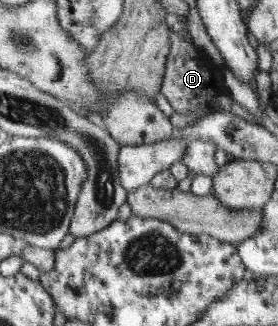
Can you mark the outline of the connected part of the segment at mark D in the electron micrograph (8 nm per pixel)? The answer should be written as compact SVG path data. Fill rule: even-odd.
M171 29L171 50L167 56L166 74L163 79L163 96L169 101L173 109L179 113L197 113L201 111L203 116L209 113L222 112L215 98L219 95L229 95L225 88L221 68L216 66L199 48L193 43L191 36L183 36L181 32Z

